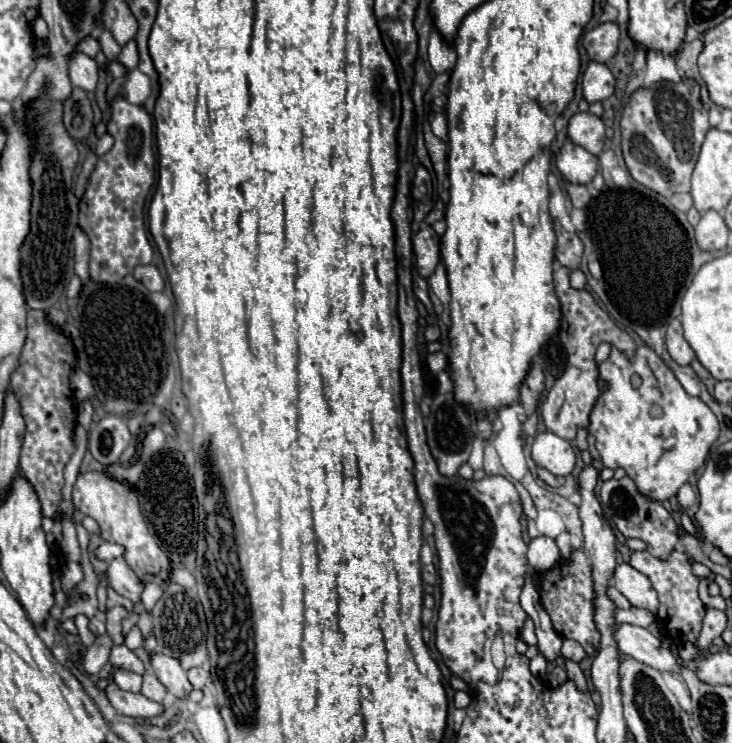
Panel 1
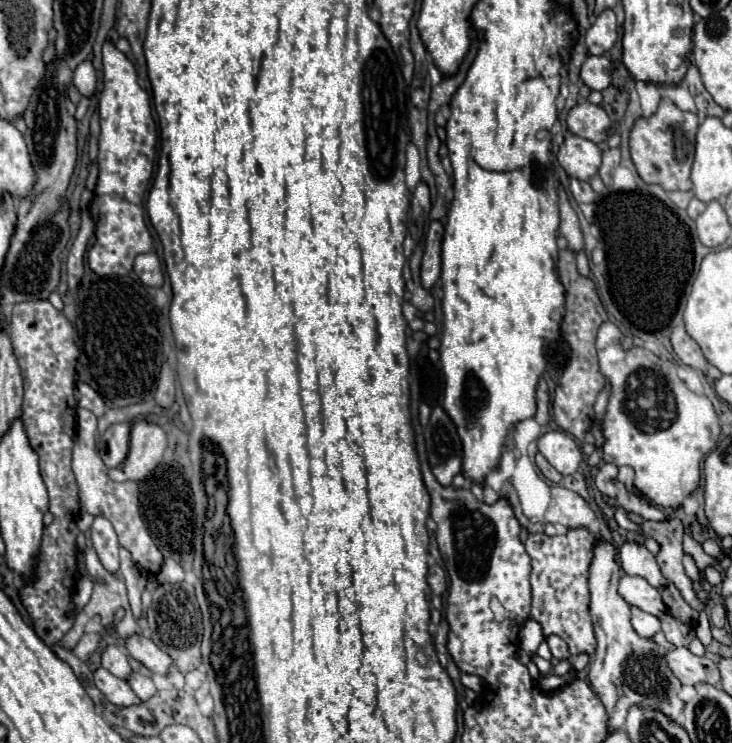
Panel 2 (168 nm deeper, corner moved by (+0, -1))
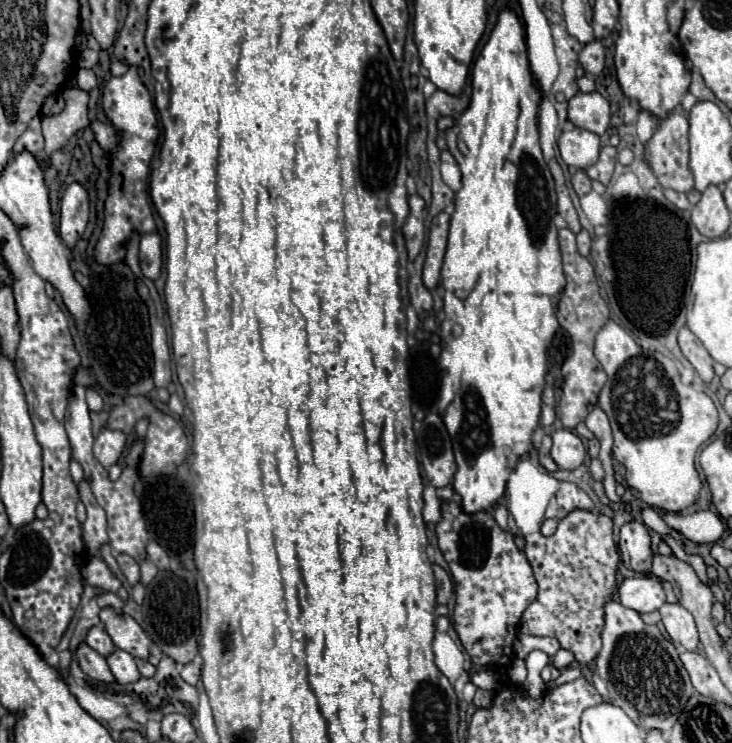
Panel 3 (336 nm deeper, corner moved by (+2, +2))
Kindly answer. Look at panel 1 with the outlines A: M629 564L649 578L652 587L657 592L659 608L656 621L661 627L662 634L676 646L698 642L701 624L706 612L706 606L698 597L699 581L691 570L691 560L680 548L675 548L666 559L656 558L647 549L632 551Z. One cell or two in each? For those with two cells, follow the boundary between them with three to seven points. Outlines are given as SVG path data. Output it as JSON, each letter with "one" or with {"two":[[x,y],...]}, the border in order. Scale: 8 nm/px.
{"A":"one"}

